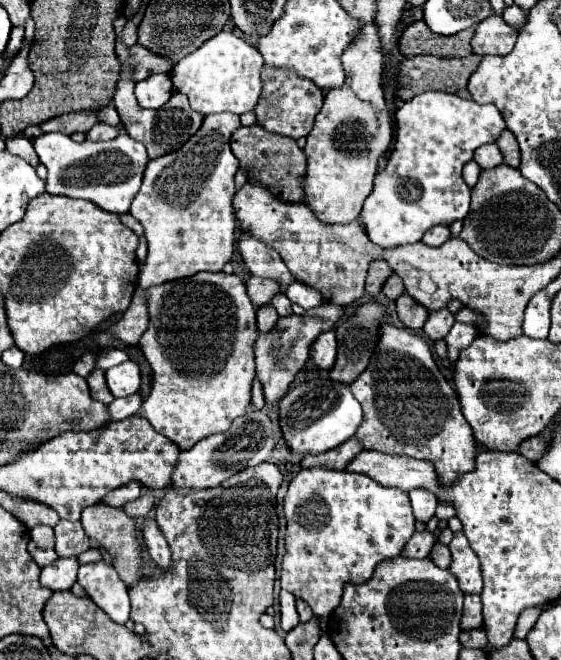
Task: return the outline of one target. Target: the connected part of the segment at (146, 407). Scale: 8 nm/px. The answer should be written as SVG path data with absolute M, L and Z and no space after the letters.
M196 273L192 277L186 279L178 279L178 281L170 281L164 285L156 285L148 289L148 309L150 309L150 325L146 329L146 333L140 339L140 349L146 355L148 363L152 365L154 371L154 381L152 381L152 391L148 395L148 399L142 405L142 413L144 417L152 423L152 427L162 433L164 437L168 437L172 443L176 443L182 451L194 447L200 439L214 435L214 433L224 433L232 421L240 415L246 413L248 405L250 405L250 397L252 397L252 381L256 377L254 371L254 341L258 339L258 329L256 329L256 307L252 305L252 301L246 295L246 287L242 283L242 279L238 275L226 275L226 273Z

